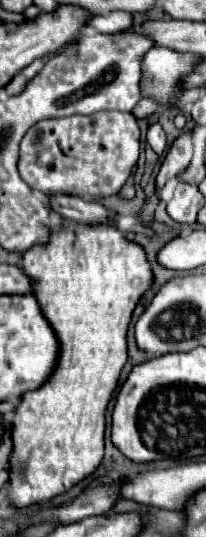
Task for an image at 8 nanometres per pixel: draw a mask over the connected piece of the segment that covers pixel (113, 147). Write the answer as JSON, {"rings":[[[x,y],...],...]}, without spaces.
{"rings":[[[102,111],[94,115],[72,115],[46,119],[34,125],[22,139],[18,173],[24,183],[46,195],[92,195],[118,193],[128,181],[140,151],[140,129],[132,113]]]}

